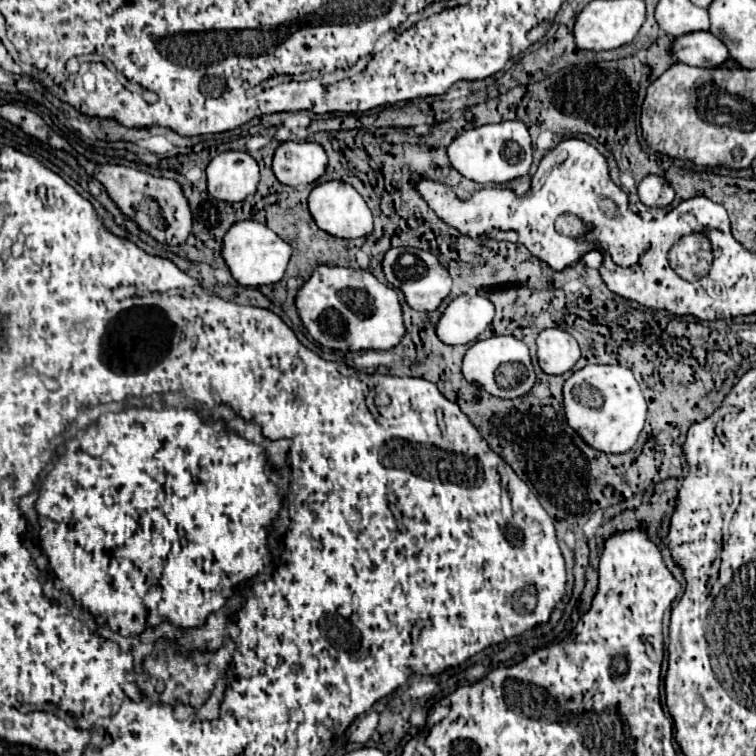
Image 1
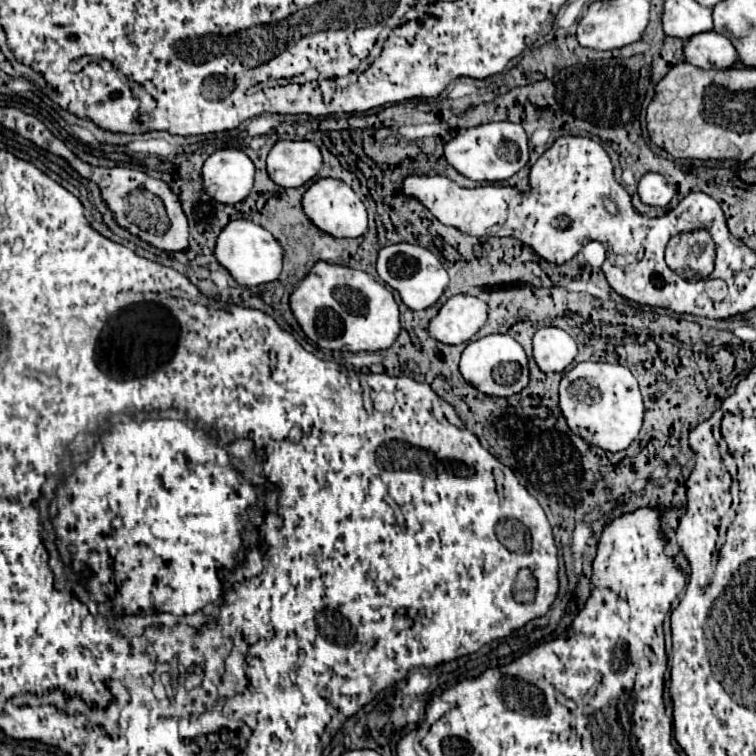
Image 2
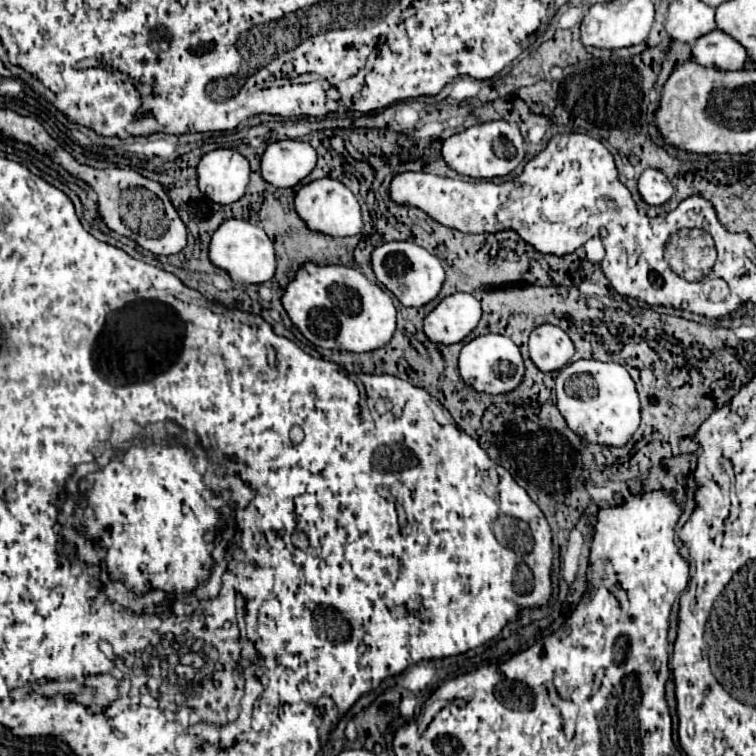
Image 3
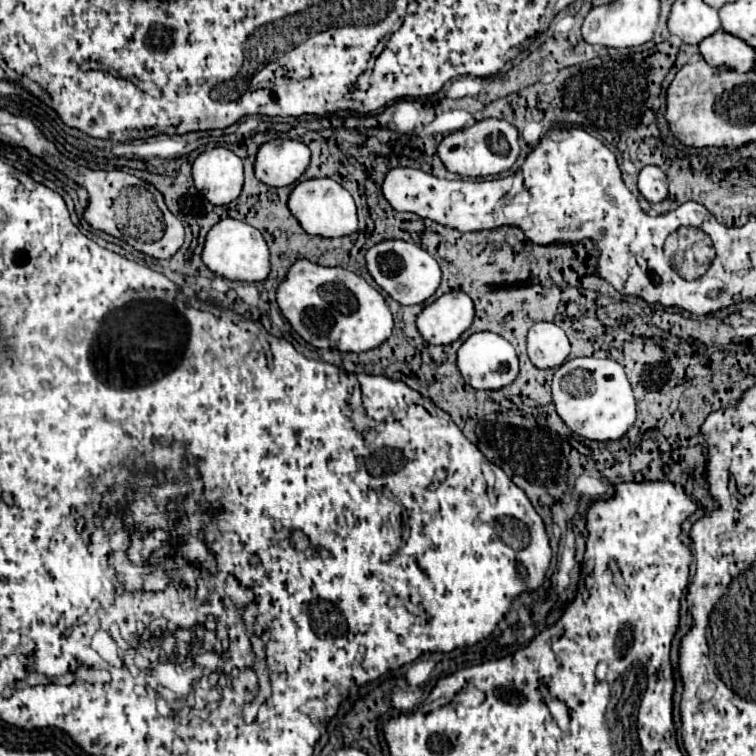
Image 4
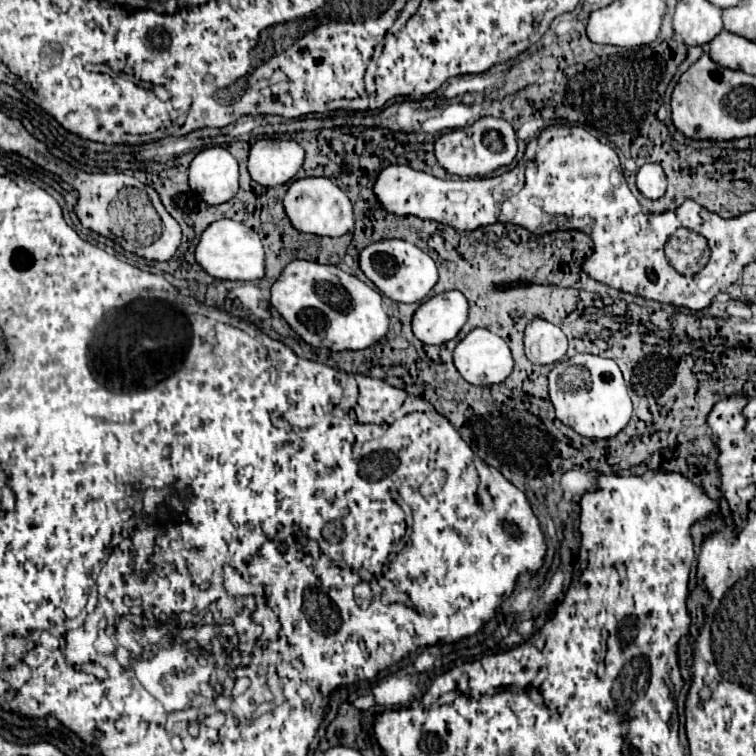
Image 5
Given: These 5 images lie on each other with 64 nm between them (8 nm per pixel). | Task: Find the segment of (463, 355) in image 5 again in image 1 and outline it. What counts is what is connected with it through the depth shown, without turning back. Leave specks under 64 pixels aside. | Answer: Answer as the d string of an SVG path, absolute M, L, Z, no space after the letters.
M492 336L474 342L464 354L462 374L470 384L476 384L488 394L506 400L524 396L534 384L534 368L532 368L528 348L522 340L516 340L514 336Z

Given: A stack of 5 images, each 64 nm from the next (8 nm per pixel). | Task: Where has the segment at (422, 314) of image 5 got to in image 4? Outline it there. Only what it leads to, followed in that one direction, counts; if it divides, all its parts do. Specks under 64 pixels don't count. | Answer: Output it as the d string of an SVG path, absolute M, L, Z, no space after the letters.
M464 292L442 294L424 306L416 318L416 328L428 344L450 344L472 324L474 304Z

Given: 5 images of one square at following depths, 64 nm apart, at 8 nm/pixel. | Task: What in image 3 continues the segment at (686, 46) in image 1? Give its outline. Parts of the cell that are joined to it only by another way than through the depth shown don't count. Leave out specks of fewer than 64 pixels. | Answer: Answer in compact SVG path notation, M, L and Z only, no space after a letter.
M722 30L698 38L692 46L692 56L702 66L718 70L744 70L744 64L748 62L746 48Z

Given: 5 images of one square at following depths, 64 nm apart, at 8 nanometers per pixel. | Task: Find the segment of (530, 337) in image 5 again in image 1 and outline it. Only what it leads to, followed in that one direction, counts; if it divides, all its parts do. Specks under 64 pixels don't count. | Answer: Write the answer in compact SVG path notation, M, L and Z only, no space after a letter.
M546 328L536 338L538 364L546 374L564 374L580 358L578 342L562 328Z

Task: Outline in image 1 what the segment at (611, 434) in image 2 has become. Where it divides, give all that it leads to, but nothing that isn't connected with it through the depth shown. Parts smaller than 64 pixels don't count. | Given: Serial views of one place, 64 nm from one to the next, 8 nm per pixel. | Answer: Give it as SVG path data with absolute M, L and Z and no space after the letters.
M586 364L584 368L572 372L564 382L564 412L572 430L576 430L586 444L596 450L620 454L628 452L638 440L644 418L646 418L646 400L634 378L634 374L620 366L602 366Z

